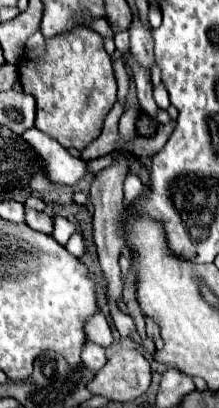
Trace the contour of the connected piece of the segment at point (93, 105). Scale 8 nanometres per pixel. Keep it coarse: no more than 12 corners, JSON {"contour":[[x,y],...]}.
{"contour":[[85,26],[17,62],[35,128],[83,150],[117,102]]}

